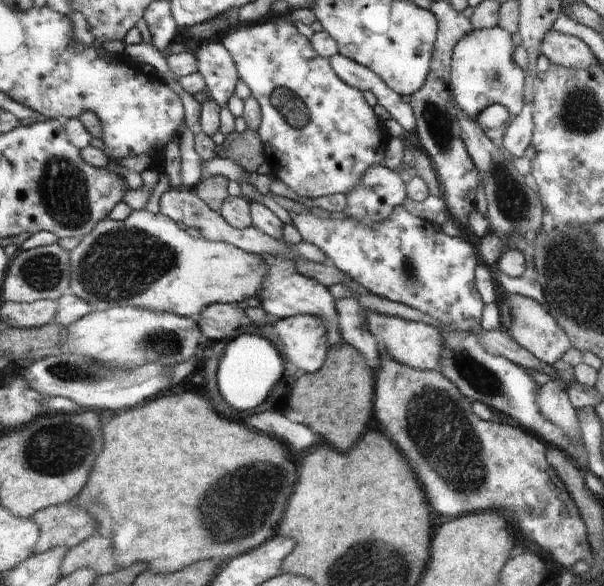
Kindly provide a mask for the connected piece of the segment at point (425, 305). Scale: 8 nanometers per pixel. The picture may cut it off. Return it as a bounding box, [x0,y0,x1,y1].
[289,205,588,468]

